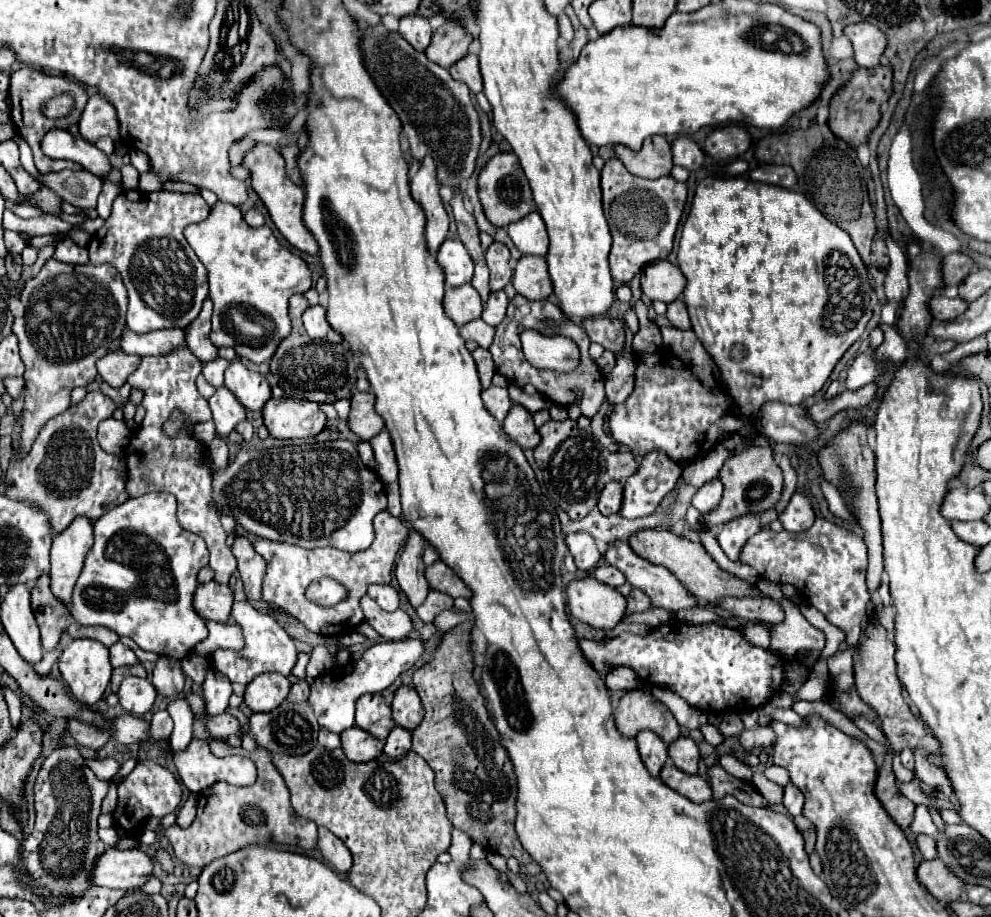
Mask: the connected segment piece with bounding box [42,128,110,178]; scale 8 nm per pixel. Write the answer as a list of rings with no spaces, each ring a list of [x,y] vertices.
[[[54,128],[42,140],[42,152],[48,158],[62,158],[78,162],[82,168],[96,176],[106,176],[110,170],[110,160],[94,144],[84,142],[80,136],[72,136],[68,130]]]

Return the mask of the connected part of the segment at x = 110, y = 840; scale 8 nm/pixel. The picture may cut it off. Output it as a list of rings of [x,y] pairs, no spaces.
[[[112,826],[112,828],[98,828],[98,836],[104,840],[106,846],[116,846],[118,842],[118,830]]]

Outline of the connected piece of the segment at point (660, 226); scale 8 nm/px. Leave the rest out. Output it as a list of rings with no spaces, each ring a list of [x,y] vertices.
[[[618,158],[606,160],[600,172],[600,184],[604,196],[604,214],[614,238],[610,252],[612,278],[620,284],[628,284],[640,270],[644,270],[644,266],[668,258],[672,252],[674,232],[686,206],[688,186],[672,176],[662,176],[656,180],[632,176]]]

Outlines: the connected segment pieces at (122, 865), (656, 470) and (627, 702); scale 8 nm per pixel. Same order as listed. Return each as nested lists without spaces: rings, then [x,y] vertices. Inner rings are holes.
[[[106,848],[98,862],[94,862],[94,874],[90,874],[92,886],[128,890],[142,886],[152,872],[152,860],[142,850],[116,850]]]
[[[660,452],[646,454],[638,472],[624,484],[624,502],[620,514],[624,518],[642,518],[656,512],[662,498],[676,488],[682,474],[680,464]]]
[[[636,688],[628,690],[620,698],[614,718],[622,736],[632,738],[646,728],[656,732],[666,744],[674,742],[680,736],[680,726],[670,710],[654,696]]]

